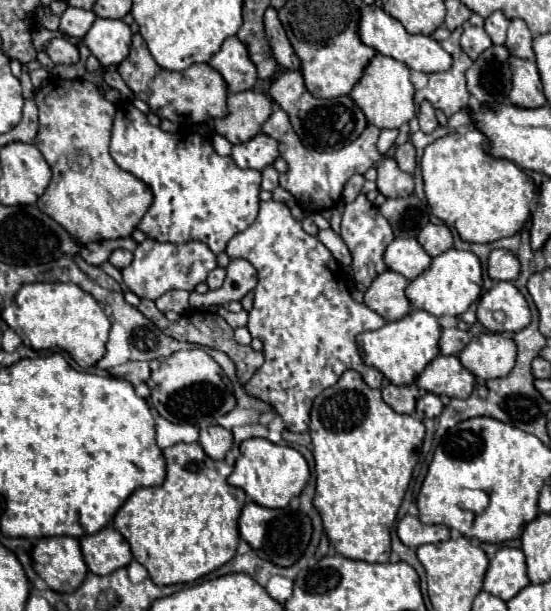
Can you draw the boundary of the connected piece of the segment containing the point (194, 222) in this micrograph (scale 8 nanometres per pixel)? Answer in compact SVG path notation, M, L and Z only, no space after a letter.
M131 102L117 106L117 116L111 134L111 158L115 164L141 182L145 182L153 192L153 204L139 222L139 228L157 242L205 242L213 254L221 254L227 242L251 226L259 212L259 190L261 190L261 172L259 170L241 170L229 156L223 158L215 152L211 138L203 134L169 134L159 126L151 126L147 116L139 112Z

